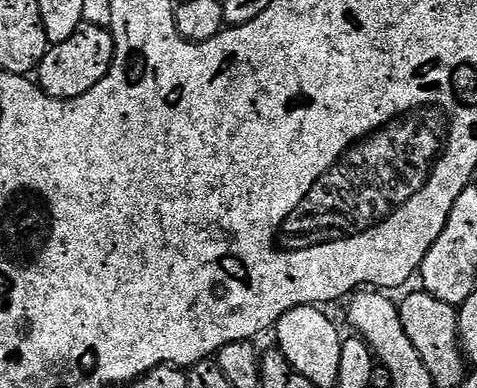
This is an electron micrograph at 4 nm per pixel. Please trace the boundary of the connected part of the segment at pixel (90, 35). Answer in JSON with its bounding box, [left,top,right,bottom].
[38,23,114,99]

